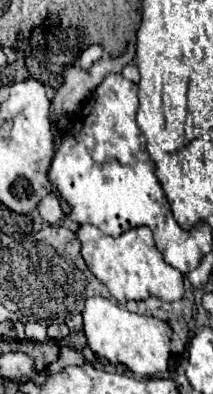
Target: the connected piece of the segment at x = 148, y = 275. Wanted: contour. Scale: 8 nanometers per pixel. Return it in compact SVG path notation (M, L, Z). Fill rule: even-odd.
M82 225L76 235L82 243L82 257L88 269L108 287L108 291L120 303L140 301L148 297L158 297L162 301L182 299L184 275L164 261L162 253L154 245L154 237L148 227L134 227L120 237L110 237L94 225Z

